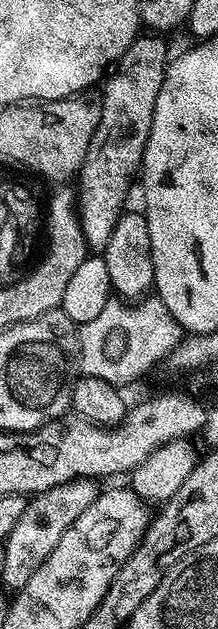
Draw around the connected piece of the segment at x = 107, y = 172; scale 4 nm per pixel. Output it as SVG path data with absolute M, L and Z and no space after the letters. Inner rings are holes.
M148 35L152 36L137 36L111 75L103 81L104 96L99 97L102 118L98 122L98 130L94 130L90 150L78 173L80 225L92 250L103 250L106 242L110 242L110 234L114 234L114 226L124 210L124 198L128 194L132 174L135 170L137 173L144 162L146 142L154 122L154 102L158 102L158 90L162 90L170 59L168 44L160 37L163 35Z

